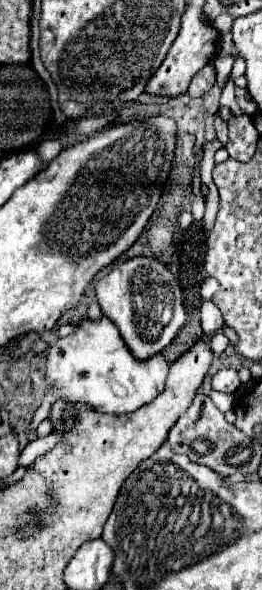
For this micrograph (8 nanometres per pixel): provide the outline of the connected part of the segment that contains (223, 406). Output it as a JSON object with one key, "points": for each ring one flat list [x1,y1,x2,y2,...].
{"points":[[216,391,210,393,210,399,214,401,214,405,216,405,222,413,230,411,230,409,234,407,234,401,236,401,234,395,228,395,228,393,216,393]]}

